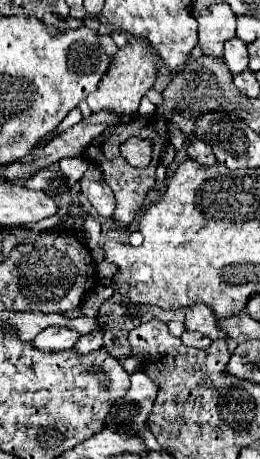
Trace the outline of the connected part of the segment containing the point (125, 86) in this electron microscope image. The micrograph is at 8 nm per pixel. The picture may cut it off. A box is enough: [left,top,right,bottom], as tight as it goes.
[87,40,155,116]

